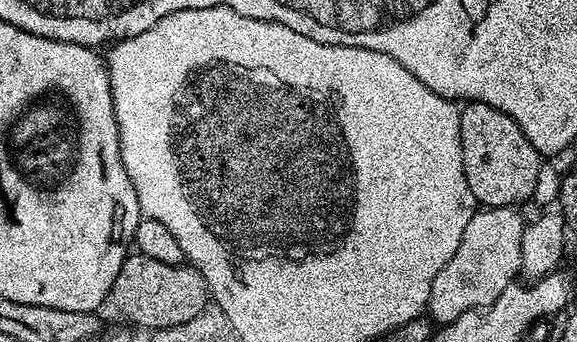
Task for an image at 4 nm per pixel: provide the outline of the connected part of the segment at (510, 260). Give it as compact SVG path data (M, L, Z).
M516 207L487 208L474 211L471 222L467 222L467 230L463 230L463 239L459 242L459 250L435 274L435 282L431 282L431 298L427 309L428 315L438 325L444 326L455 322L459 314L467 314L467 310L486 308L507 290L509 284L518 279L522 271L521 254L523 252L523 230L526 221Z

